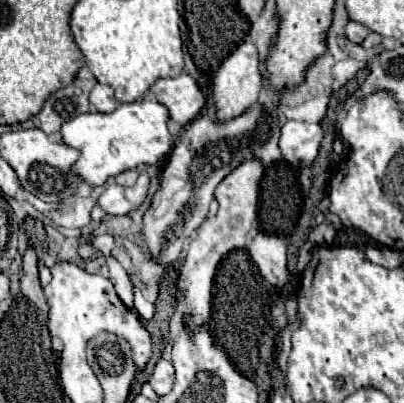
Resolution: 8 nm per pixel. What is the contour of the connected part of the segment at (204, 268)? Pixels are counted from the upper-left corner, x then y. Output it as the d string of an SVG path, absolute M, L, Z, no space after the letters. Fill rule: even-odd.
M244 161L228 177L224 177L222 183L216 187L216 199L220 203L216 217L208 219L200 227L198 237L190 241L186 249L178 279L178 287L184 289L184 297L180 299L178 295L178 307L180 311L184 311L186 319L192 321L194 325L202 325L210 317L210 291L218 263L232 249L240 249L246 245L246 235L252 231L258 219L258 181L262 173L264 165L260 161Z

